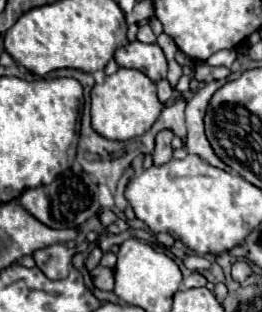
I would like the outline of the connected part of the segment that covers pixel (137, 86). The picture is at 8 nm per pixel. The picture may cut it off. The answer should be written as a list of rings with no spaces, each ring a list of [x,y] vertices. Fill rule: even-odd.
[[[119,69],[115,75],[105,77],[103,83],[95,83],[91,89],[91,127],[115,141],[127,141],[143,135],[159,117],[163,105],[157,99],[157,89],[147,75],[135,69]]]

